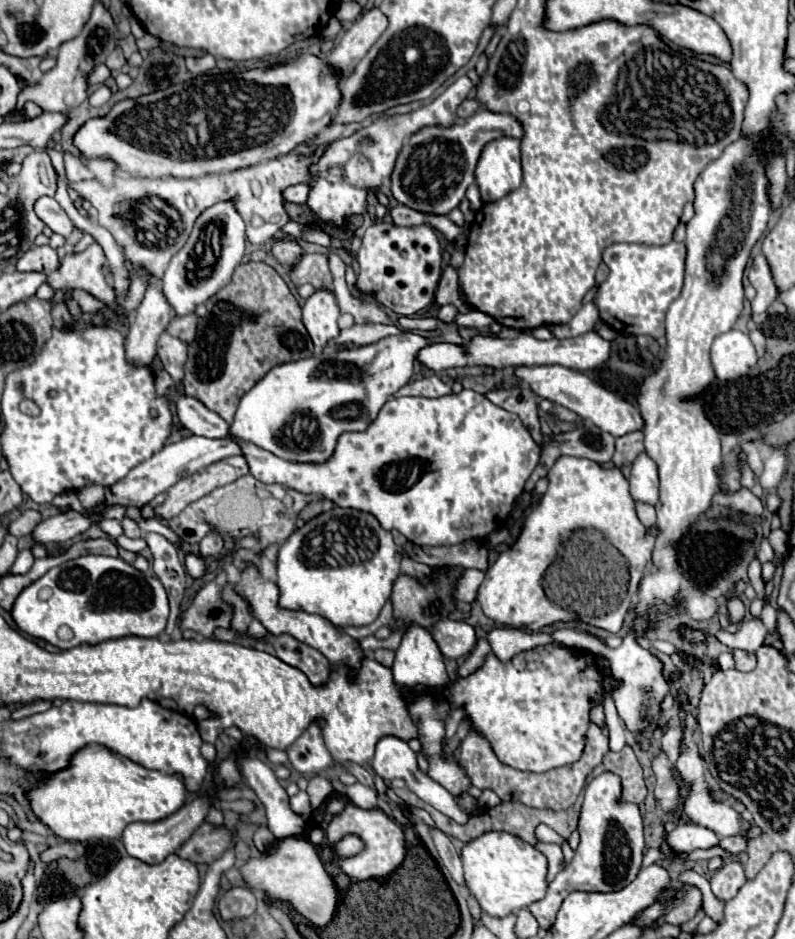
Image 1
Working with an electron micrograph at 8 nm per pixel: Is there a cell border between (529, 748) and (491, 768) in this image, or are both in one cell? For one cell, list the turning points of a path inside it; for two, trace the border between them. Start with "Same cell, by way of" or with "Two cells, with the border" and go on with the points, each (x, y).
Two cells, with the border (478, 731), (489, 739), (495, 754), (507, 766), (512, 766), (517, 770), (538, 773), (546, 772), (559, 766), (565, 766)

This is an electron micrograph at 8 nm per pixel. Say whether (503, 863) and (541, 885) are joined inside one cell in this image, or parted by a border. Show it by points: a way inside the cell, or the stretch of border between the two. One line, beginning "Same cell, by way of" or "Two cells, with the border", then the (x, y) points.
Same cell, by way of (521, 875)

